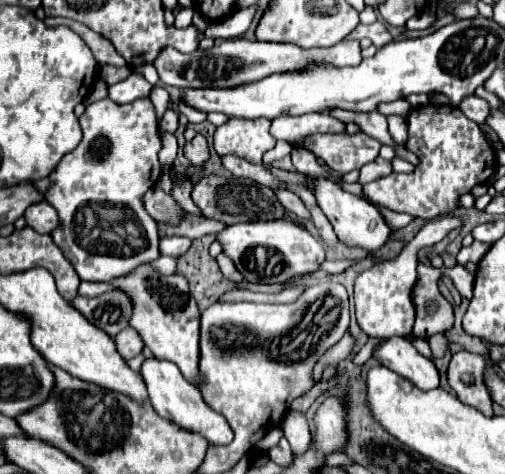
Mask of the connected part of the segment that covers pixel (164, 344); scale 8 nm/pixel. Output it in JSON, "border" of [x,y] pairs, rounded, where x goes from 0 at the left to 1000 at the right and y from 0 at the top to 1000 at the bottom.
{"border":[[[293,557],[273,561],[250,586],[234,586],[222,595],[226,608],[246,612],[261,637],[265,658],[257,671],[257,688],[269,692],[285,717],[285,726],[301,738],[301,747],[317,759],[345,764],[364,797],[388,814],[400,814],[396,789],[396,654],[384,629],[372,620],[368,586],[352,578],[317,582]]]}

